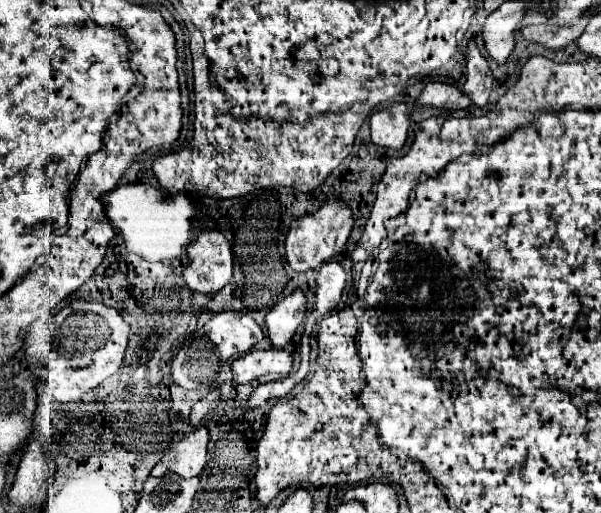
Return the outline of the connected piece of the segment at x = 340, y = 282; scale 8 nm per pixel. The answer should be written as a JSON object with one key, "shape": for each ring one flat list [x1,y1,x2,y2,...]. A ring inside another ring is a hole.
{"shape":[[340,263,322,265,322,269,318,271,318,277,316,277,316,289,314,289,316,299,314,299,314,307,308,315,304,335,310,335,312,325,316,325,318,319,328,315,340,303,344,285,346,285,346,273]]}

